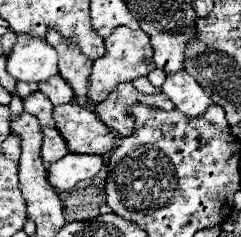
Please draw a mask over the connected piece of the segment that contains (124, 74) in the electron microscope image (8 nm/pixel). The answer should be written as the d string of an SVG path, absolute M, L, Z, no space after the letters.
M117 27L109 37L105 37L105 55L101 59L95 59L93 71L89 75L89 91L87 91L87 101L89 105L101 103L119 83L133 81L139 75L147 75L149 71L155 69L153 63L153 49L149 47L149 37L137 29L127 29L127 27Z

